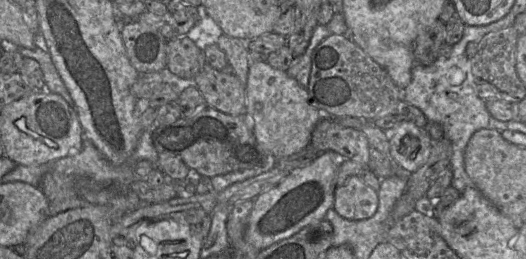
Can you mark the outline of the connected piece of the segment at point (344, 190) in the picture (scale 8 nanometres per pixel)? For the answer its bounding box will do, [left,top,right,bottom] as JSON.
[335,175,378,220]

